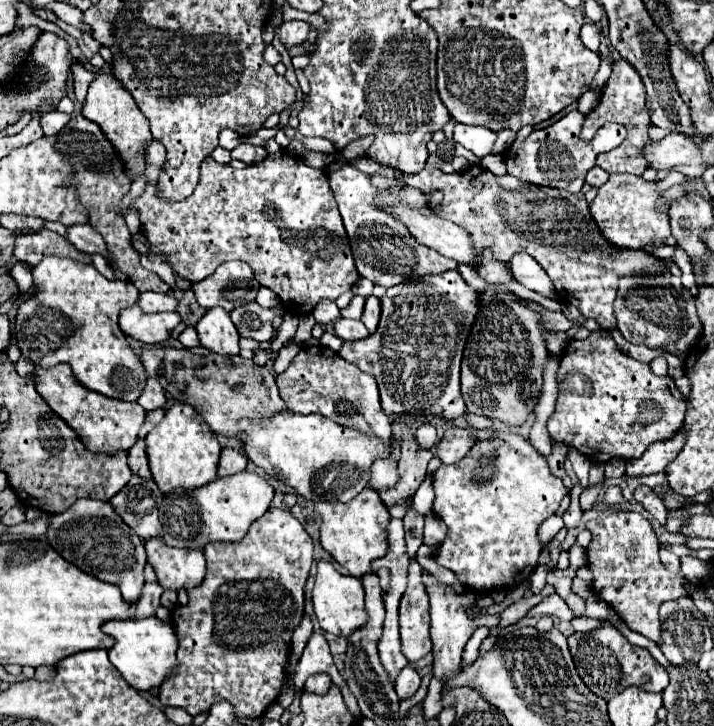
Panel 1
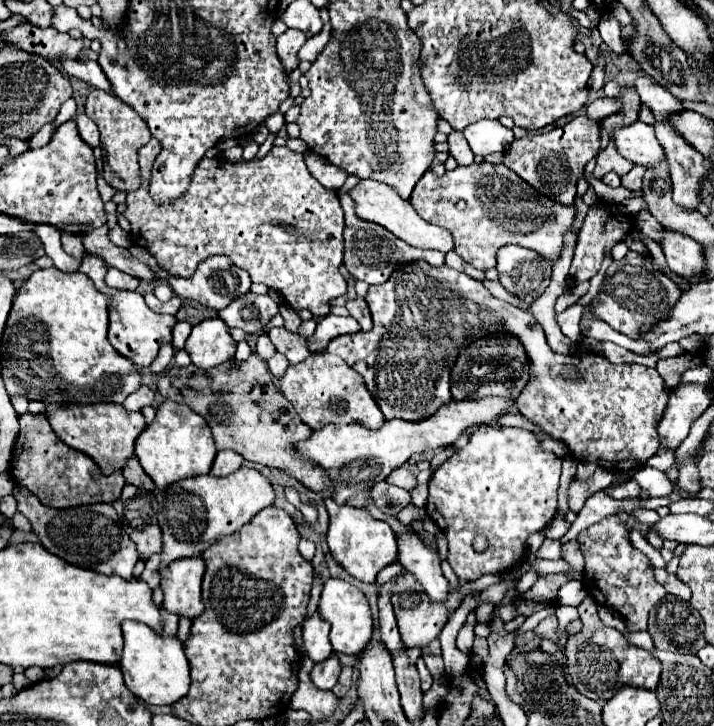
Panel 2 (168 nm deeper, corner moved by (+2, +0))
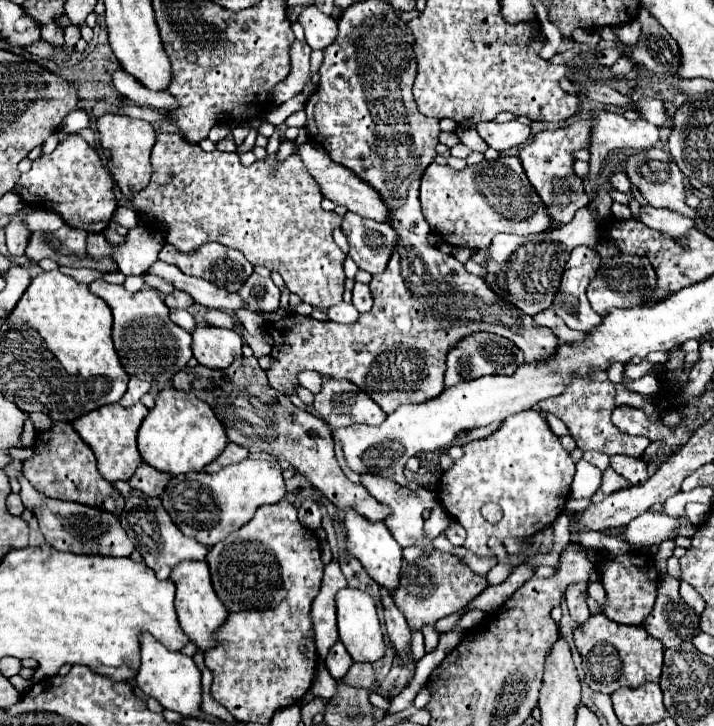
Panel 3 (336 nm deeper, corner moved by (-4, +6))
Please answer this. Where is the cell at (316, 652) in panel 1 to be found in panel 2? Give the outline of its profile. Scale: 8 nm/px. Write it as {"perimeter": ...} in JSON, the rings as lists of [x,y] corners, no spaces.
{"perimeter":[[[318,611],[312,613],[310,617],[306,617],[302,623],[304,651],[314,663],[320,663],[332,655],[332,645],[328,639],[328,633],[330,633],[328,621],[324,621]]]}

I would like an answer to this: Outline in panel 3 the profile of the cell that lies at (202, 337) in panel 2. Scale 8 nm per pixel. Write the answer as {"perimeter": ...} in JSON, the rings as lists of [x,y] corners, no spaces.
{"perimeter":[[[214,325],[196,327],[192,333],[192,353],[198,363],[210,369],[226,369],[242,355],[242,337],[232,329]]]}

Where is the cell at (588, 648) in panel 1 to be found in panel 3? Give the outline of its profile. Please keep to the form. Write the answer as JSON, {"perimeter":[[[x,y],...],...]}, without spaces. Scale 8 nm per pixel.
{"perimeter":[[[596,613],[574,631],[574,643],[582,655],[586,673],[584,681],[592,691],[610,695],[620,687],[640,687],[642,683],[660,679],[664,647],[660,641],[654,641],[654,637],[650,637],[642,627],[620,625],[608,619],[604,613]]]}

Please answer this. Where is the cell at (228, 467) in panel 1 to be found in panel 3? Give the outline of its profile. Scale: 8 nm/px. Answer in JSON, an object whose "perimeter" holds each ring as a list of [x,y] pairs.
{"perimeter":[[[228,443],[226,449],[204,469],[206,473],[216,473],[220,471],[222,467],[228,467],[228,465],[234,465],[234,463],[240,463],[242,459],[248,457],[248,451],[240,445],[234,445],[234,443]]]}

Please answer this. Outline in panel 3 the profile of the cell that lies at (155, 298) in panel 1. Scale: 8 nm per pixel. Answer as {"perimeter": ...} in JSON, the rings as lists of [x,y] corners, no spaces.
{"perimeter":[[[174,291],[174,293],[166,295],[164,303],[168,305],[168,309],[174,311],[174,309],[186,309],[186,307],[190,307],[194,303],[194,299],[188,293],[184,293],[184,291]]]}

